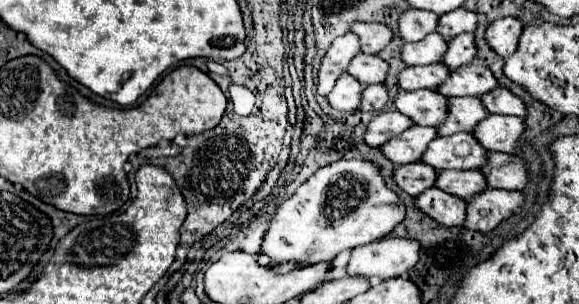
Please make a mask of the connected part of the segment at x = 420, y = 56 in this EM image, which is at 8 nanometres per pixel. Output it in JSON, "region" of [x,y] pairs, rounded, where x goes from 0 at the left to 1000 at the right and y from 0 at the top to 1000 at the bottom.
{"region":[[[744,109],[727,135],[699,141],[693,155],[693,194],[699,214],[741,214],[741,207],[758,207],[769,168],[772,168],[772,135],[762,115]]]}

